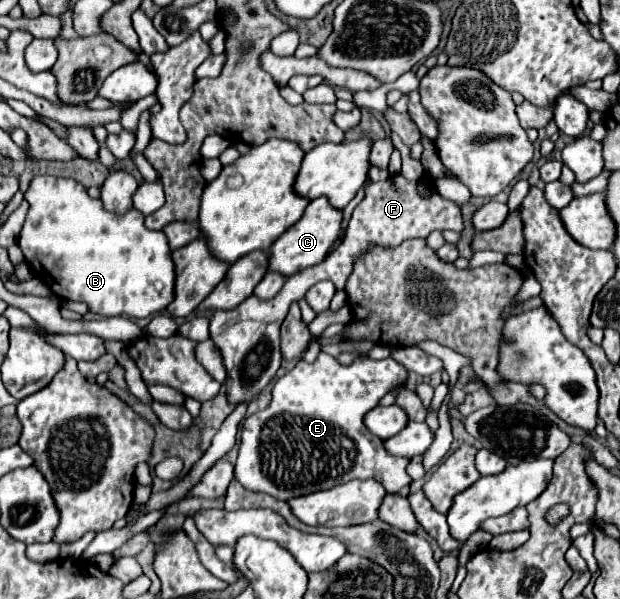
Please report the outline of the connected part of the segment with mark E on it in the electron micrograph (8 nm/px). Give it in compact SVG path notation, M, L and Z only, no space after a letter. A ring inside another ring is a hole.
M320 352L312 364L306 360L298 360L298 364L274 384L270 406L244 420L242 444L234 466L234 476L244 488L254 492L266 492L278 500L290 500L318 490L328 490L352 478L360 478L360 480L376 478L384 484L384 488L390 494L400 492L410 482L406 472L408 458L388 456L388 452L382 446L382 440L398 434L408 424L408 416L398 406L376 406L376 404L394 386L404 382L406 382L406 370L402 364L398 364L392 358L372 360L368 356L358 356L352 364L344 366L334 356Z

